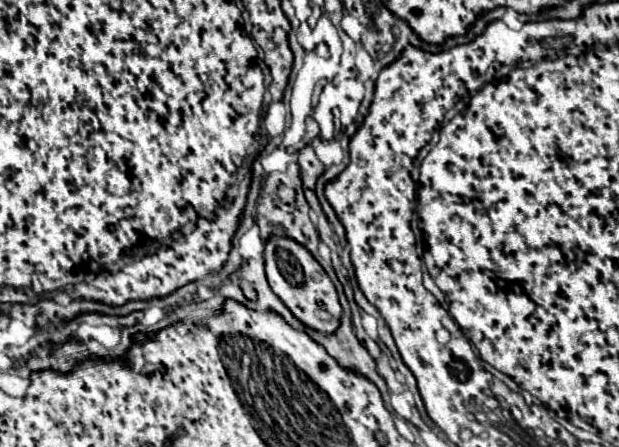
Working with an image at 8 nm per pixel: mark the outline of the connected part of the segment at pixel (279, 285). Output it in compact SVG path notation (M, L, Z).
M270 236L264 244L264 258L270 288L282 298L282 302L292 310L292 314L310 328L334 332L334 328L338 328L340 324L342 308L332 280L328 278L324 268L314 260L314 256L292 238Z

